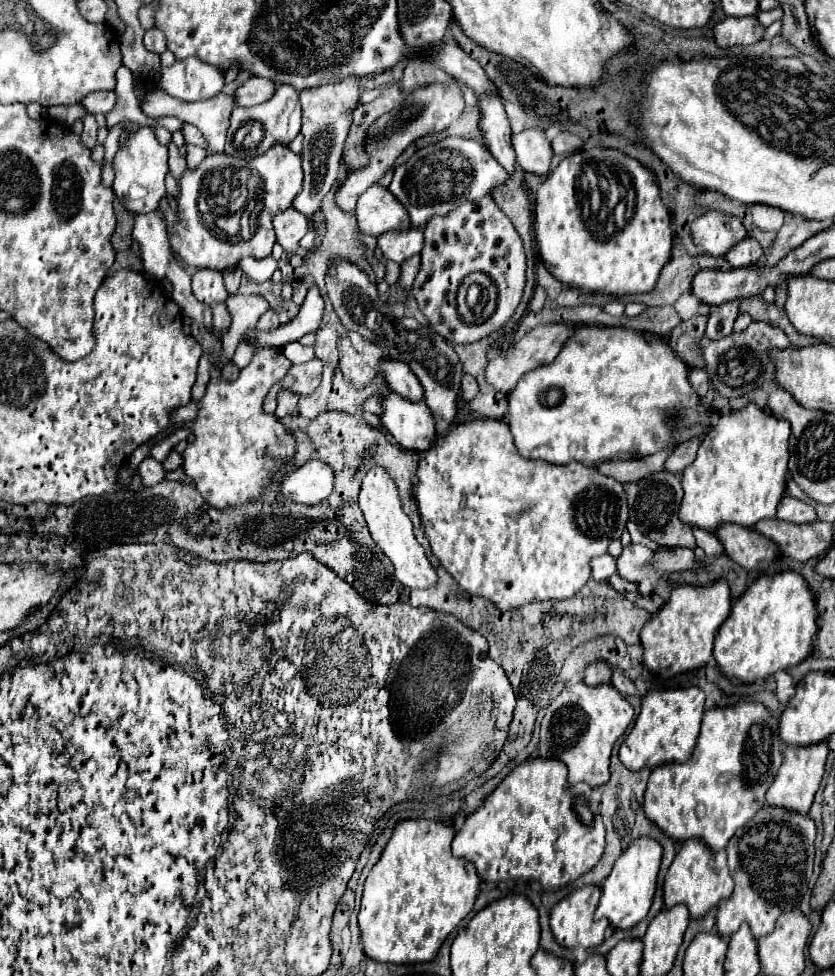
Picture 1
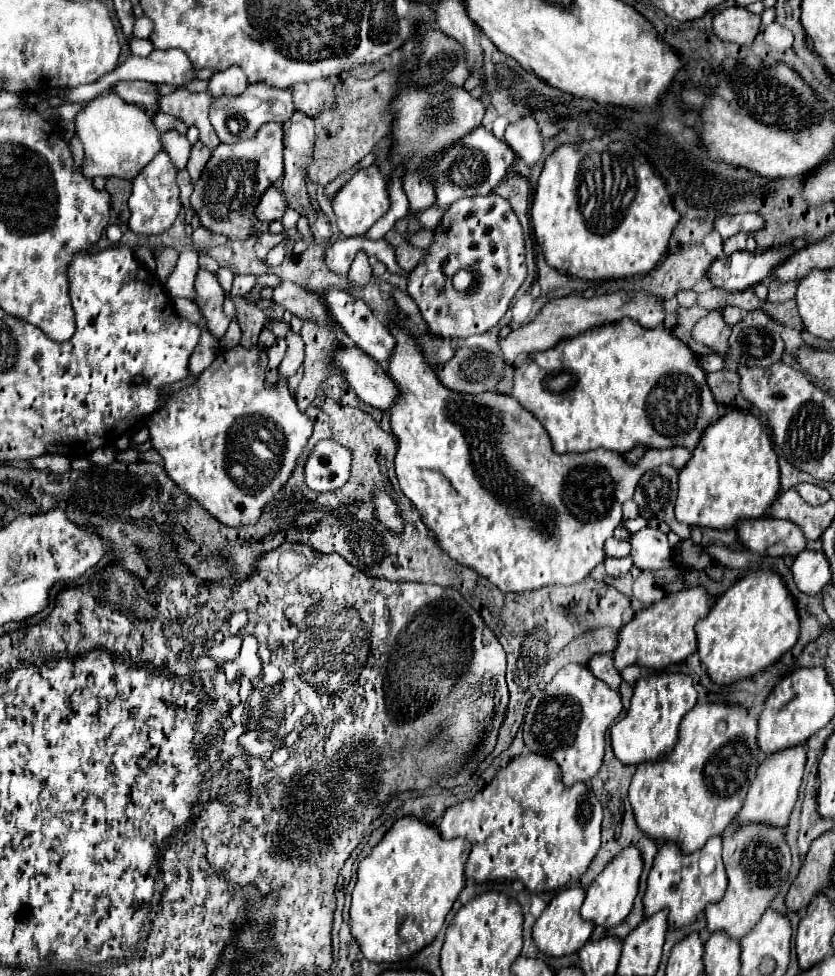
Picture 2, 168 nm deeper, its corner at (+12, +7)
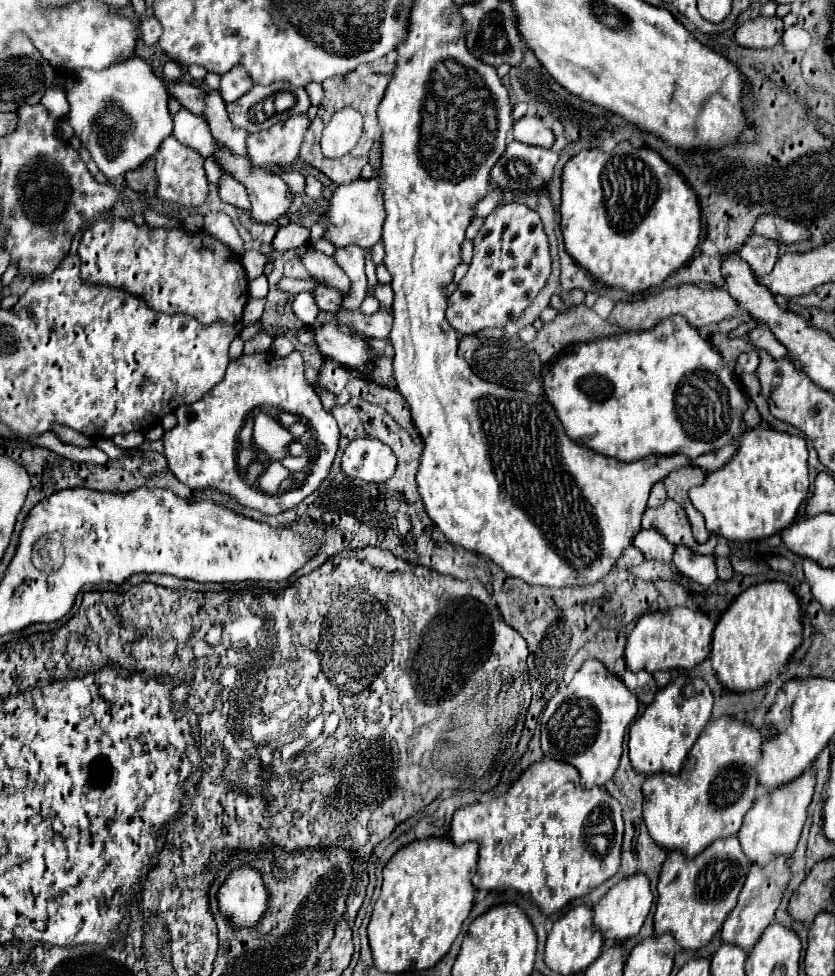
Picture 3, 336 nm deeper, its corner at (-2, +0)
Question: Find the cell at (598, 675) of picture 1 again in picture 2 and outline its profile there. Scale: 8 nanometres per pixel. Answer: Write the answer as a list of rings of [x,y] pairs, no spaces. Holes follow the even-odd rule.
[[[596,654],[594,658],[590,658],[590,662],[588,662],[588,670],[594,674],[594,676],[598,676],[602,682],[606,682],[610,688],[618,688],[618,684],[622,682],[622,678],[620,678],[620,672],[614,668],[614,662],[612,662],[612,658],[608,658],[606,654]]]

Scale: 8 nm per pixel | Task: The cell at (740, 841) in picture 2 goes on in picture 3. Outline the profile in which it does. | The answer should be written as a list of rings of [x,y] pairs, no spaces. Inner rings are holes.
[[[776,857],[772,865],[768,867],[760,867],[760,865],[752,865],[750,873],[746,877],[746,883],[740,891],[738,897],[738,905],[732,909],[732,913],[726,917],[724,925],[722,925],[722,941],[730,943],[730,945],[738,945],[742,947],[746,953],[750,953],[754,949],[754,945],[758,943],[762,931],[774,921],[774,911],[780,905],[782,893],[786,889],[790,881],[790,865],[786,857]]]

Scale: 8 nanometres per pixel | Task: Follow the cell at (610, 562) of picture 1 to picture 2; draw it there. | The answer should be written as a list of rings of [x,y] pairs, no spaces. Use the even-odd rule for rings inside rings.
[[[610,538],[606,542],[606,558],[624,558],[630,554],[630,544],[626,540]]]

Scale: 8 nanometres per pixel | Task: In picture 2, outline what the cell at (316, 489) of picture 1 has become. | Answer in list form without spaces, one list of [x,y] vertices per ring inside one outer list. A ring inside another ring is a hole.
[[[318,442],[304,464],[304,484],[314,492],[330,492],[342,488],[348,480],[350,458],[350,450],[338,442]]]

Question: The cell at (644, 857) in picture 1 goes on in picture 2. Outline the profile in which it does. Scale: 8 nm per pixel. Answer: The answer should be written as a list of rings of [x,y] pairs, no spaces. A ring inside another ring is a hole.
[[[630,846],[630,850],[622,850],[622,854],[618,854],[618,858],[614,858],[614,862],[610,862],[610,866],[606,866],[606,870],[602,870],[602,874],[598,874],[598,878],[588,886],[586,900],[582,904],[582,918],[604,928],[618,926],[632,910],[634,898],[638,894],[640,874],[642,858],[638,850],[634,850],[634,846]]]

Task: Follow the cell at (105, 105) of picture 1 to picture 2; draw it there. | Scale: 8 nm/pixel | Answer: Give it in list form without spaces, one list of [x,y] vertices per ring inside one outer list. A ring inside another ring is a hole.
[[[116,82],[110,86],[110,90],[120,94],[120,98],[124,102],[138,104],[138,106],[142,106],[142,104],[154,106],[154,102],[158,100],[154,84],[150,84],[150,82]]]

